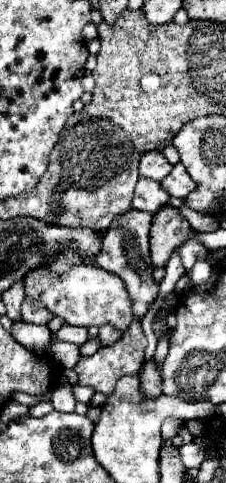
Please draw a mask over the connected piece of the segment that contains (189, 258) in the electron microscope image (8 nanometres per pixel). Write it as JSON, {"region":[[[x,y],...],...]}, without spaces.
{"region":[[[187,241],[187,243],[183,243],[183,245],[179,247],[179,253],[181,253],[181,259],[183,259],[185,271],[189,273],[197,261],[205,259],[207,249],[205,249],[199,241]]]}

